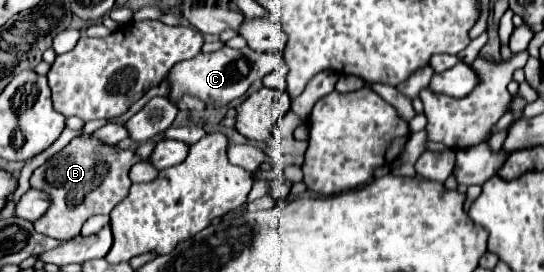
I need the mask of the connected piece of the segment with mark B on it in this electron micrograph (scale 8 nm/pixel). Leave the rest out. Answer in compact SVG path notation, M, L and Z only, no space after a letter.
M73 138L59 154L51 156L31 176L31 188L49 196L47 212L33 222L35 230L57 240L77 236L87 218L93 214L109 214L129 194L131 180L127 174L135 162L139 162L135 152L99 144L99 140Z

